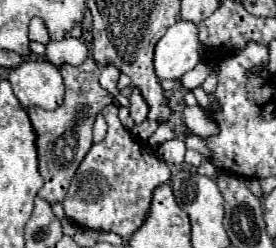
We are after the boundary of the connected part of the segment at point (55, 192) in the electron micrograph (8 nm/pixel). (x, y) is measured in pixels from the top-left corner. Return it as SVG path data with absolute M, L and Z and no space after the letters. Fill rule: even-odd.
M88 58L80 66L60 66L64 84L66 84L66 96L64 102L56 110L44 110L44 108L28 108L28 116L34 124L36 130L36 146L38 146L38 156L40 156L40 174L44 178L44 186L38 192L40 198L46 202L62 202L66 196L66 190L70 186L70 180L86 156L86 152L92 146L92 126L94 118L106 104L112 102L112 96L100 86L98 76L100 76L100 66Z

